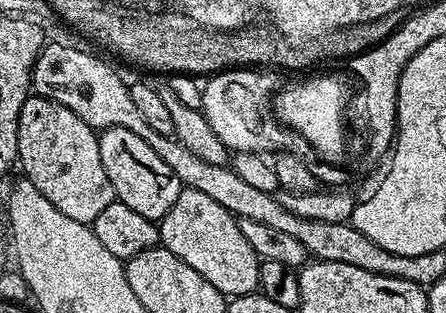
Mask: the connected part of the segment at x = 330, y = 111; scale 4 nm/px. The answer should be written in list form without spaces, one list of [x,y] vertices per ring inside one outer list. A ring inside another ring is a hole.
[[[324,75],[321,79],[304,79],[301,83],[281,86],[274,96],[276,118],[294,133],[306,137],[317,156],[326,163],[339,164],[344,155],[344,87],[336,79]]]

